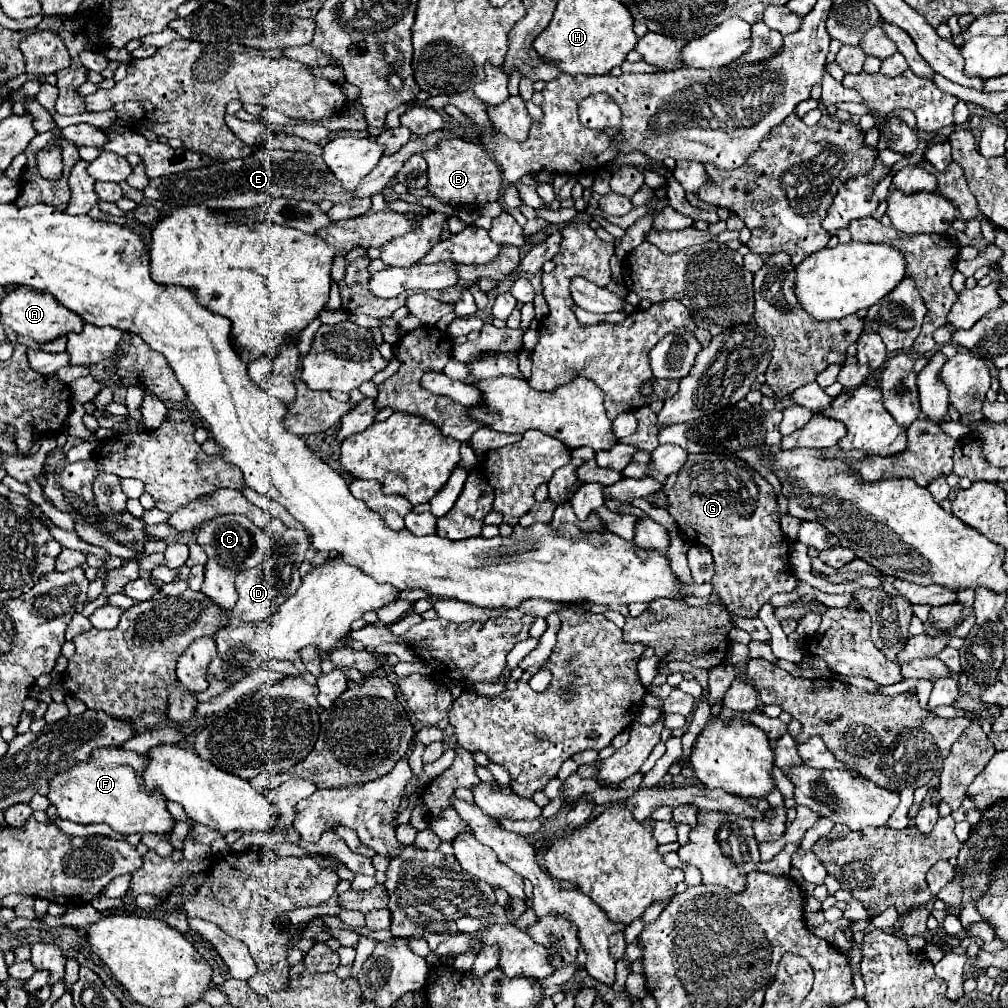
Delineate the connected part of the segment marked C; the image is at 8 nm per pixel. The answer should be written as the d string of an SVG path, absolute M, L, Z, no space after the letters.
M228 514L228 516L218 516L216 520L204 524L198 530L198 534L196 534L196 542L208 554L202 592L208 594L208 598L212 598L224 610L232 610L234 602L236 602L234 580L236 580L236 574L238 574L240 566L242 566L242 570L258 566L268 556L268 550L272 550L270 538L264 534L262 528L258 528L246 516L242 516L242 514Z

